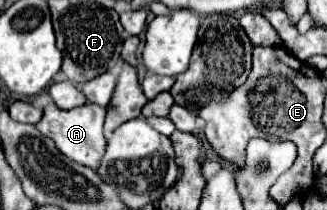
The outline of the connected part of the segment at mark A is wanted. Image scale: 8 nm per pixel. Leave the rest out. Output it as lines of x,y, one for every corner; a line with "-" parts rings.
50,102
44,106
44,116
36,124
36,128
40,130
40,134
52,138
56,142
56,148
64,156
68,156
70,160
74,160
78,164
94,168
100,164
100,158
104,156
104,146
106,146
106,140
102,134
104,114
106,114
106,110
102,106
90,104
90,102
80,108
72,108
72,110
62,110
54,102

